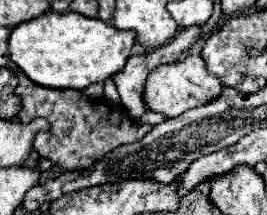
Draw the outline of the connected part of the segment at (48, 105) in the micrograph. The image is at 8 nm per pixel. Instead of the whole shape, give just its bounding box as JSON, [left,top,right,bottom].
[16,71,150,169]

